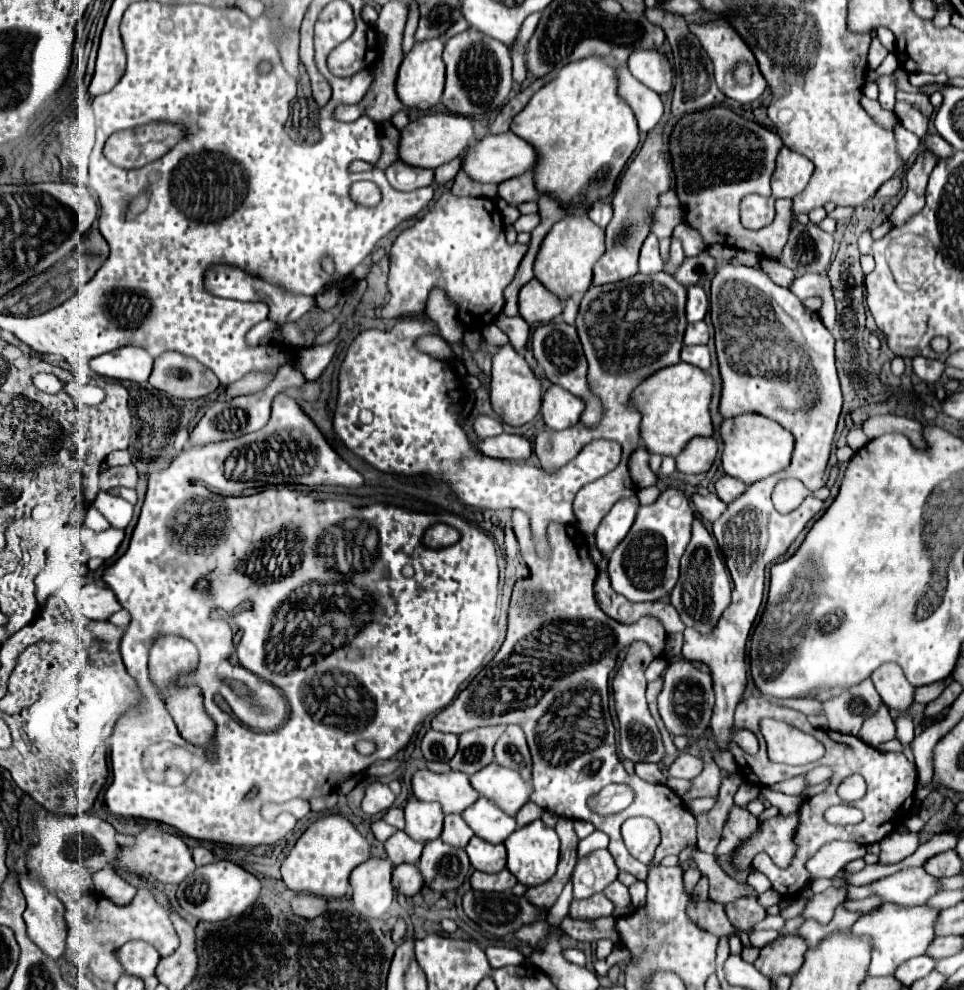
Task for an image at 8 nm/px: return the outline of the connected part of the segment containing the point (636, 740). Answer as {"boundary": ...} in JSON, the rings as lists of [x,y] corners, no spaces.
{"boundary":[[[634,642],[628,648],[628,654],[622,662],[622,666],[618,668],[612,688],[614,688],[614,702],[616,702],[616,712],[618,712],[618,720],[620,720],[620,752],[624,758],[632,760],[632,762],[662,762],[666,758],[666,750],[662,744],[662,736],[660,730],[654,722],[654,718],[650,716],[644,692],[646,692],[646,678],[644,678],[644,670],[648,668],[648,664],[654,660],[654,652],[646,642]]]}

